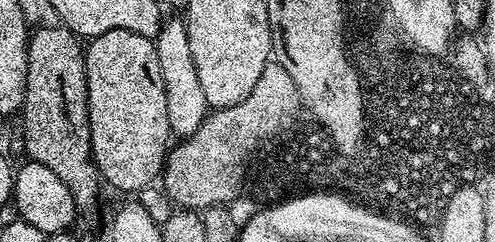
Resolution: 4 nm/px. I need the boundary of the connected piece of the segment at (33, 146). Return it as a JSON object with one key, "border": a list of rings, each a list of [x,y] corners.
{"border":[[[63,24],[38,25],[29,35],[25,103],[21,105],[20,118],[28,161],[51,168],[51,172],[67,184],[80,221],[95,225],[101,218],[97,211],[97,193],[103,187],[103,179],[97,173],[91,148],[85,51],[82,39]]]}

